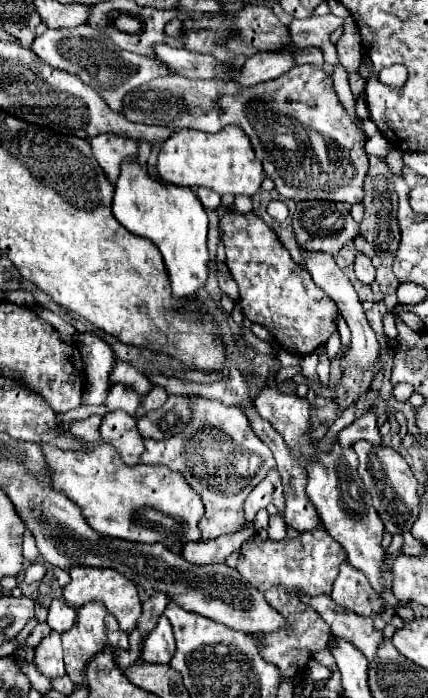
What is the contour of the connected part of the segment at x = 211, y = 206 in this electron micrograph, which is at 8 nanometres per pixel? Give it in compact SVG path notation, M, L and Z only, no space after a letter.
M199 188L197 196L207 210L217 210L221 206L221 196L217 192L211 192L209 188Z

